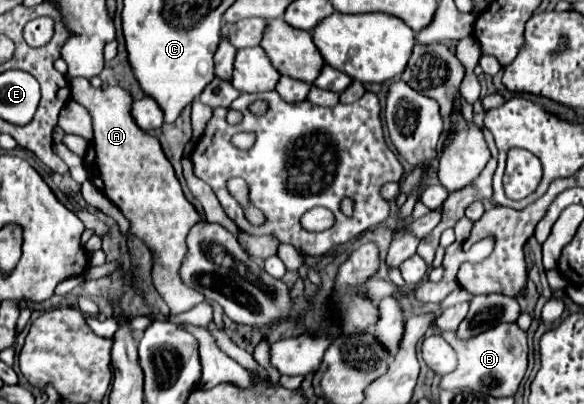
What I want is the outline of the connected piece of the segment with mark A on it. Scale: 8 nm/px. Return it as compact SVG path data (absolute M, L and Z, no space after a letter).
M74 78L70 86L72 98L82 104L94 120L94 138L84 156L90 182L94 182L106 194L106 198L120 208L130 222L130 234L142 238L144 244L154 250L152 280L164 302L170 306L170 314L186 312L204 302L204 296L184 286L178 276L180 262L186 254L184 238L188 236L188 230L203 217L186 199L172 164L166 160L160 148L160 142L140 130L134 122L130 112L134 100L130 92L120 86L94 88L86 78Z

